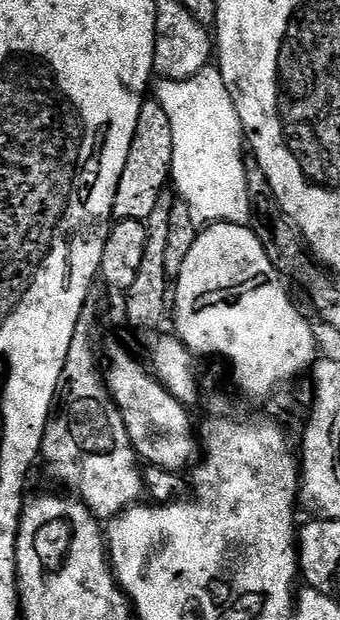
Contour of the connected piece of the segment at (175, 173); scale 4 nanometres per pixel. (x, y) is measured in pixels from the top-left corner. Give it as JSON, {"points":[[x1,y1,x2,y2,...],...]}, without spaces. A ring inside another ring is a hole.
{"points":[[160,78,153,87,153,99,160,103,172,126,172,165,170,182,179,190,178,196,188,206,195,225,212,223,242,223,250,221,249,199,246,196,246,177,249,168,243,164,245,125,239,119,239,108,228,99,173,99,173,79]]}

